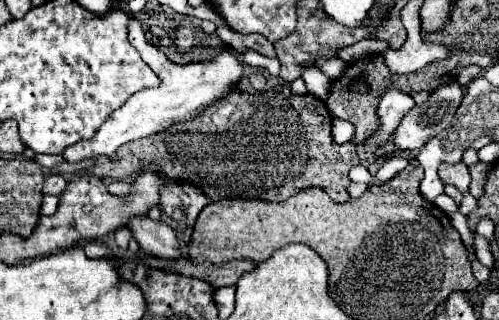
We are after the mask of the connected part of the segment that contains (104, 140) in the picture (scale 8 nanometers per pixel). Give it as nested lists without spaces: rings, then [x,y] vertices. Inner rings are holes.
[[[135,18],[129,22],[129,38],[131,38],[131,44],[139,50],[141,58],[161,78],[161,86],[133,94],[119,110],[115,110],[111,114],[111,118],[107,118],[107,122],[99,128],[95,138],[89,138],[87,142],[77,142],[75,146],[67,148],[67,154],[65,154],[67,162],[83,162],[83,160],[99,158],[99,156],[113,156],[117,152],[117,148],[121,148],[127,142],[153,136],[157,132],[167,130],[173,124],[191,120],[205,106],[209,106],[211,102],[221,98],[221,94],[229,94],[229,90],[243,76],[243,64],[231,52],[221,52],[213,62],[191,62],[185,66],[173,64],[159,50],[159,46],[153,46],[145,40],[145,32],[141,28],[141,22]]]

